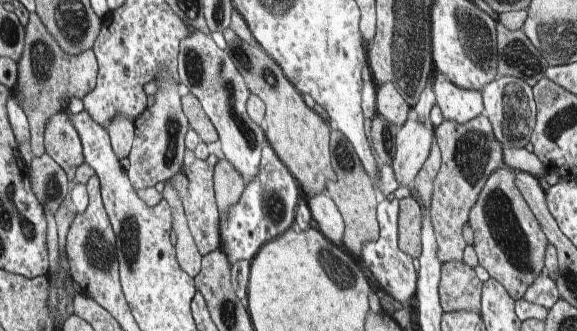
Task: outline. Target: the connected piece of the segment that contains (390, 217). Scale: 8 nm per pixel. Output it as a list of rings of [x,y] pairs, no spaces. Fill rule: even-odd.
[[[383,199],[377,206],[377,218],[380,219],[380,237],[372,242],[365,242],[361,250],[361,262],[374,278],[374,284],[392,296],[396,302],[408,305],[416,295],[418,274],[413,265],[413,259],[407,256],[398,245],[398,212],[399,201]]]

